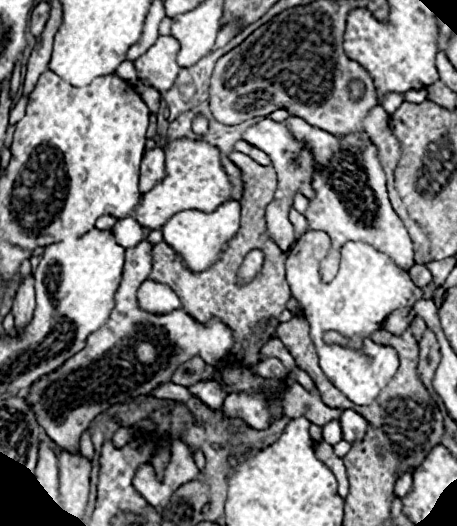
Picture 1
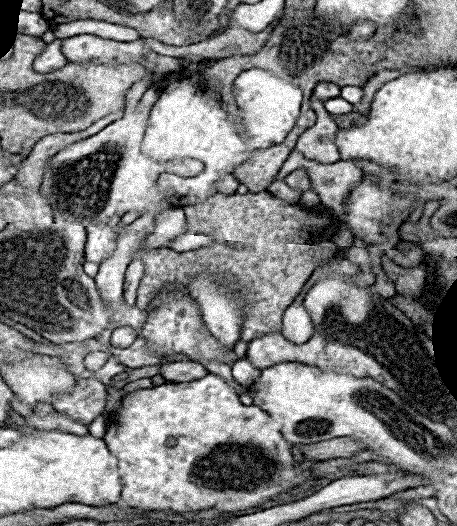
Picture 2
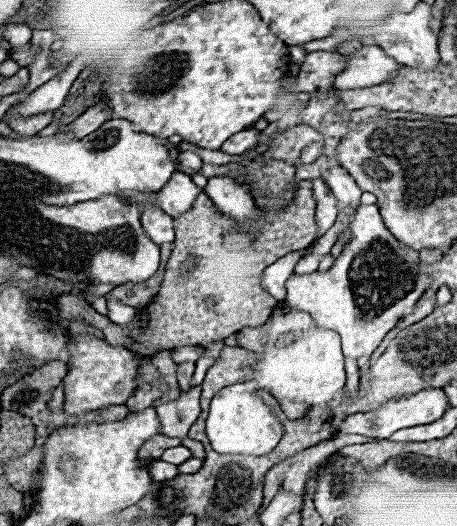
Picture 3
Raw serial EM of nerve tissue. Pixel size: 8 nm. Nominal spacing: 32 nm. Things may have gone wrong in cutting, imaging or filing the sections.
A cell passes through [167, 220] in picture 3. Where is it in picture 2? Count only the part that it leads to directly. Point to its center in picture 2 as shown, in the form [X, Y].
[296, 327]

